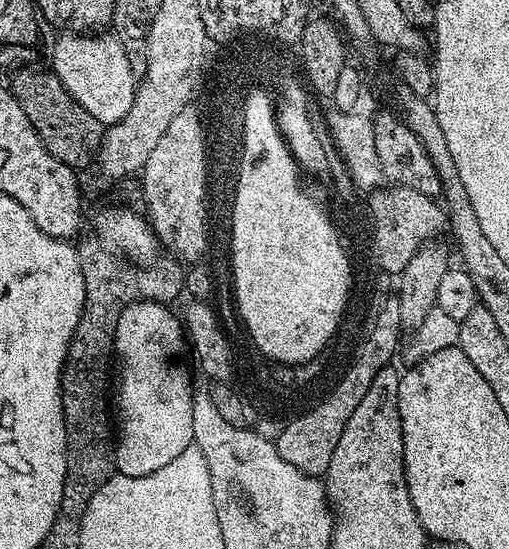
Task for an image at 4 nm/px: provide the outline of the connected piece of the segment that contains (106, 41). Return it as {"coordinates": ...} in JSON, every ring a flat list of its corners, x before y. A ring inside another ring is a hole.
{"coordinates":[[63,33,60,35,63,36,56,41,55,48,51,51,50,70,54,71,56,77,65,85,67,92,75,98,77,105,81,105,81,109,85,109,105,125,120,123,125,113,129,113,137,90,137,76,129,65,129,57,125,53,121,40,116,39,111,33]]}

